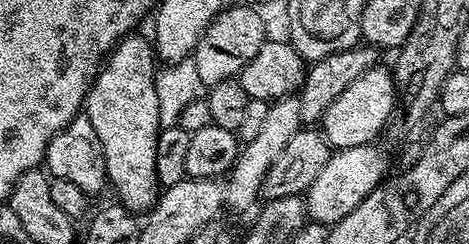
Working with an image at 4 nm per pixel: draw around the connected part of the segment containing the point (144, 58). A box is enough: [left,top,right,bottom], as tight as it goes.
[85,31,161,215]

